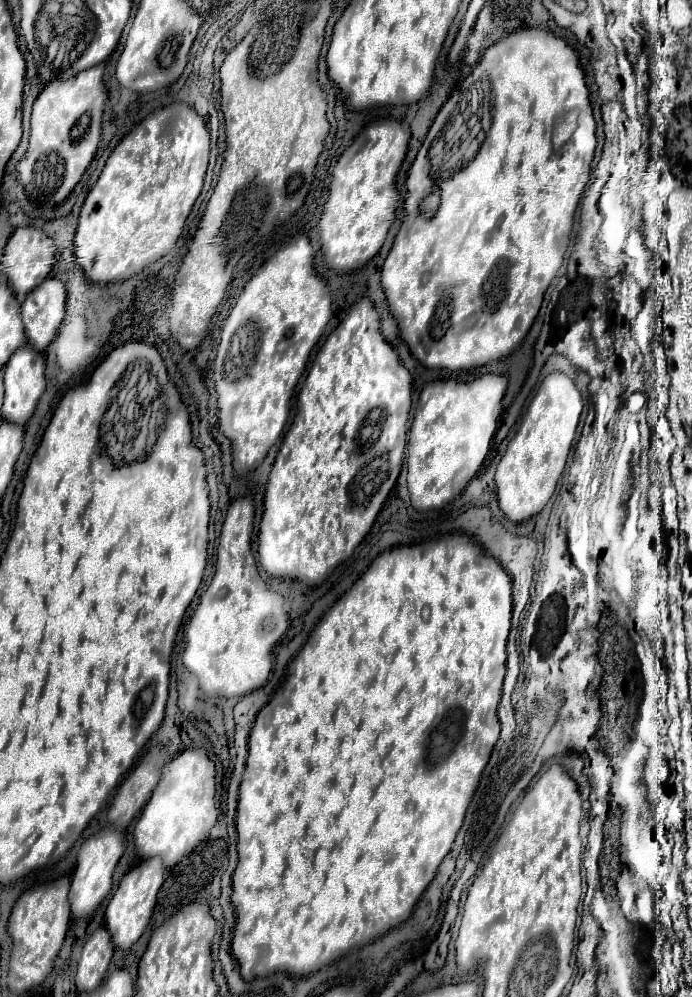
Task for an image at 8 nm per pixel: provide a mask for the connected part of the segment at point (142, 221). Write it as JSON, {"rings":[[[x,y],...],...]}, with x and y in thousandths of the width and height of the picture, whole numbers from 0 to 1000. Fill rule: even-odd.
{"rings":[[[251,103],[214,115],[199,127],[194,127],[159,153],[145,180],[130,190],[113,222],[107,238],[107,256],[124,278],[136,284],[182,282],[237,258],[257,242],[266,224],[286,200],[303,155],[303,133],[298,121],[272,105]]]}

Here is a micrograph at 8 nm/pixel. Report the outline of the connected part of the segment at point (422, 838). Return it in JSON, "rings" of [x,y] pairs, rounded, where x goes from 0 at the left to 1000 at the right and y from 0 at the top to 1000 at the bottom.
{"rings":[[[645,537],[630,541],[616,542],[604,546],[578,547],[561,551],[543,559],[538,563],[538,567],[529,571],[529,575],[509,587],[509,591],[503,591],[497,595],[500,599],[491,599],[477,611],[474,615],[468,615],[468,619],[460,623],[460,629],[454,629],[454,633],[448,635],[445,643],[439,645],[439,649],[434,651],[434,655],[419,663],[416,671],[413,671],[413,679],[408,683],[408,687],[399,691],[399,697],[387,703],[387,707],[373,715],[370,725],[364,729],[364,737],[358,743],[358,763],[355,763],[355,771],[353,771],[353,781],[347,785],[347,801],[344,801],[344,817],[341,817],[341,831],[344,831],[344,870],[338,874],[335,880],[335,908],[341,912],[341,930],[338,930],[338,942],[335,942],[335,958],[341,962],[341,966],[347,968],[347,978],[355,984],[364,984],[367,980],[384,980],[390,976],[399,974],[413,974],[425,980],[445,980],[448,976],[462,974],[468,968],[480,966],[488,958],[494,958],[497,954],[509,952],[509,950],[520,950],[529,946],[538,946],[540,942],[546,942],[549,938],[561,936],[566,930],[575,930],[578,926],[584,926],[598,908],[604,906],[607,898],[613,896],[613,892],[621,888],[621,884],[630,878],[630,872],[636,868],[636,864],[650,856],[653,846],[659,842],[662,831],[668,829],[673,811],[682,803],[682,797],[691,789],[694,777],[708,761],[711,749],[720,743],[723,737],[723,723],[717,717],[720,711],[720,703],[723,703],[723,695],[725,695],[725,683],[728,683],[728,675],[731,675],[731,641],[737,635],[737,619],[740,619],[740,585],[734,575],[725,571],[725,567],[720,567],[720,563],[708,561],[697,549],[691,549],[682,541],[676,541],[673,537]]]}

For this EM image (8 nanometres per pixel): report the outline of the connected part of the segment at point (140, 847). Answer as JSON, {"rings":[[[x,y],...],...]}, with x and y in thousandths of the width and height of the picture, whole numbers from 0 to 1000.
{"rings":[[[269,751],[246,761],[194,829],[199,860],[231,860],[240,870],[251,870],[266,858],[292,846],[301,840],[301,834],[309,829],[315,821],[309,797],[309,765],[295,751]]]}

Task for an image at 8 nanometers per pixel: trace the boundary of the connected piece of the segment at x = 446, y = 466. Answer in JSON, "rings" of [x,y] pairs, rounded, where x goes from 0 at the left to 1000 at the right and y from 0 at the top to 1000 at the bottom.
{"rings":[[[699,376],[679,384],[659,382],[627,382],[616,386],[607,394],[607,410],[598,414],[595,430],[590,436],[590,492],[595,498],[595,509],[604,513],[618,513],[627,509],[642,509],[656,498],[662,498],[676,482],[697,468],[711,438],[720,430],[720,420],[725,414],[725,398],[734,380],[728,376]]]}

